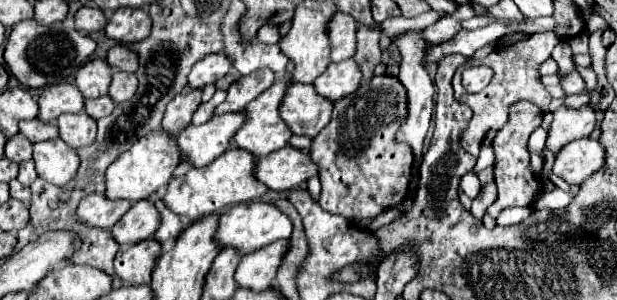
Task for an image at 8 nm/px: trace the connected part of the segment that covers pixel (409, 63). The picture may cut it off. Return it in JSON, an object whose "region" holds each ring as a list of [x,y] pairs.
{"region":[[[420,31],[418,33],[406,33],[406,35],[400,35],[396,39],[396,45],[400,49],[400,55],[402,55],[402,65],[400,65],[400,73],[398,73],[398,81],[406,87],[406,95],[408,95],[408,117],[406,121],[400,125],[398,129],[398,143],[406,143],[412,147],[412,151],[417,158],[423,157],[424,139],[426,139],[426,131],[428,131],[428,125],[430,125],[430,115],[432,115],[432,107],[434,107],[434,85],[424,69],[424,53],[426,53],[426,43],[422,41],[420,37]]]}

